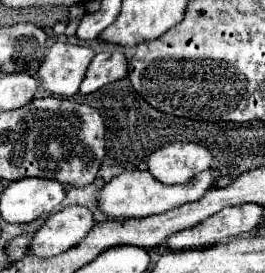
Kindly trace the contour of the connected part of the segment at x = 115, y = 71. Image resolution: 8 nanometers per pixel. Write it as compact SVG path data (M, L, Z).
M120 49L98 53L98 55L94 55L90 67L86 69L86 77L84 77L82 85L80 85L78 95L94 93L102 85L124 79L126 75L128 75L128 63L126 63L126 57L124 57L124 53Z

